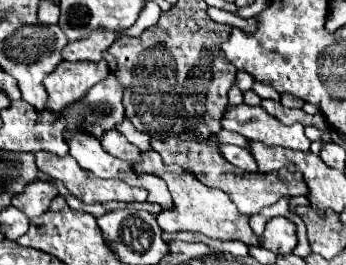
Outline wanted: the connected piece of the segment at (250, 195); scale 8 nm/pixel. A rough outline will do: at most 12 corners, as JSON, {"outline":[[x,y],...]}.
{"outline":[[151,140],[165,164],[179,164],[223,190],[245,216],[285,196],[307,196],[293,178],[243,172],[217,142]]}

